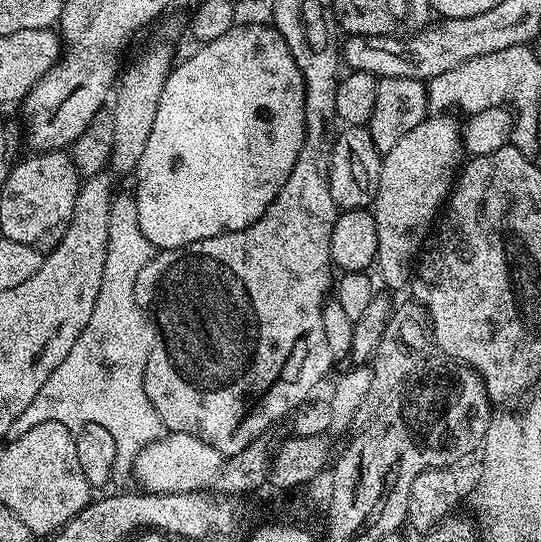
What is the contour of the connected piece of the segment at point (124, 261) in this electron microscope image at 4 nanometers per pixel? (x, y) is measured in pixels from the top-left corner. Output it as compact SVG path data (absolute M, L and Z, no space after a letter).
M116 194L111 200L109 209L109 245L105 253L105 273L101 277L101 293L97 293L97 305L93 305L93 317L89 317L89 325L81 329L81 337L73 341L73 349L53 369L49 381L41 385L41 393L33 401L29 412L30 418L37 423L57 421L72 429L82 429L87 424L101 425L101 429L109 429L113 437L119 440L119 453L124 460L134 461L141 449L153 441L162 439L165 428L153 401L145 393L143 370L149 361L149 353L153 353L153 345L157 328L151 323L144 304L137 301L137 273L145 269L150 261L153 248L149 237L141 233L141 225L137 221L137 201L134 194Z

